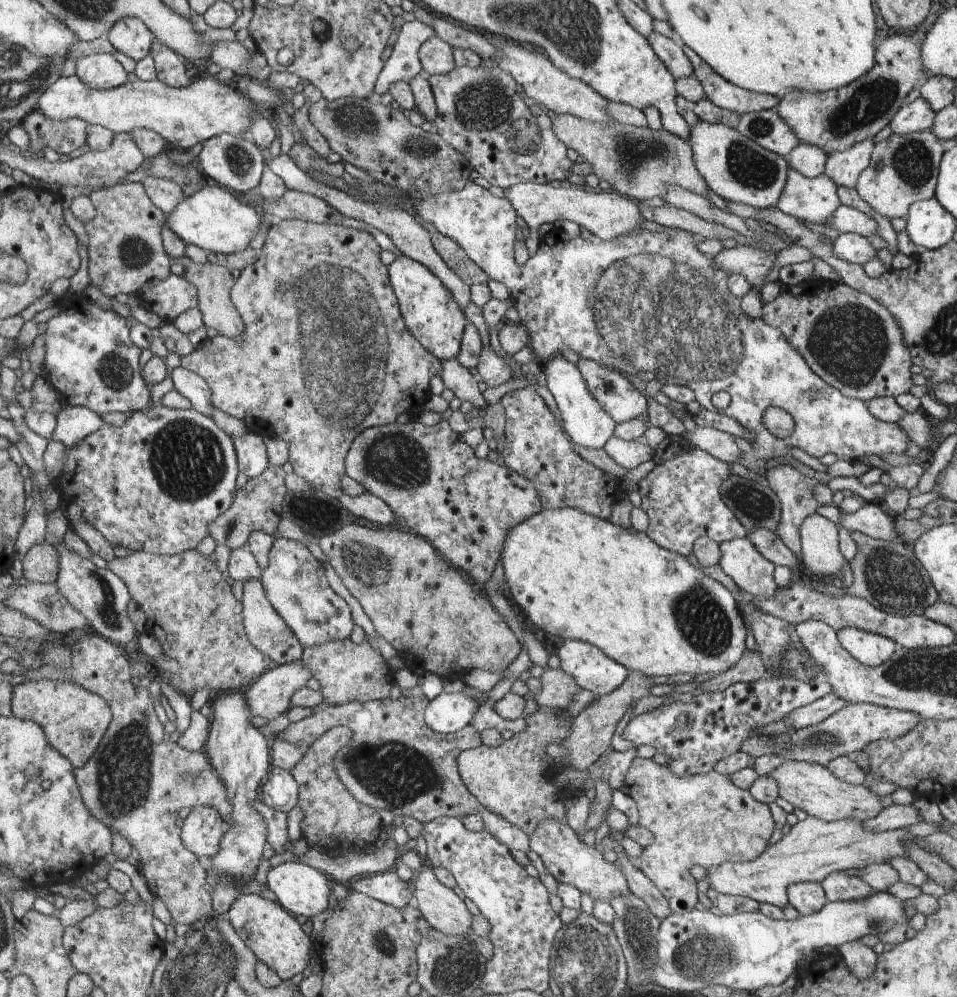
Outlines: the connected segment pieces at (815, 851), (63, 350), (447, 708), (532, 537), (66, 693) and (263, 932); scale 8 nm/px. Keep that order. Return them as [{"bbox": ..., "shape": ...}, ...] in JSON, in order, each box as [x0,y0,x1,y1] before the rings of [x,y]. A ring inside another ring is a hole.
[{"bbox":[705,815,927,910],"shape":[[[808,815],[806,820],[792,826],[790,832],[776,844],[770,846],[762,856],[752,861],[726,861],[721,863],[717,868],[708,871],[705,880],[710,884],[710,888],[716,890],[719,894],[746,897],[760,904],[767,903],[783,910],[789,904],[788,890],[796,883],[812,881],[821,884],[834,872],[843,872],[852,870],[852,868],[862,870],[870,864],[888,863],[890,858],[896,856],[907,857],[906,848],[904,848],[906,838],[908,840],[914,839],[919,846],[927,848],[923,839],[913,837],[906,827],[888,832],[876,832],[866,830],[862,826],[862,822],[858,822],[858,820],[826,822]]]},{"bbox":[42,304,154,415],"shape":[[[90,304],[90,312],[86,312],[86,306],[84,306],[84,312],[82,312],[82,310],[64,310],[60,316],[57,315],[52,317],[47,323],[48,328],[46,328],[46,334],[44,336],[46,338],[46,356],[44,356],[42,376],[58,392],[59,400],[64,406],[86,406],[86,408],[94,410],[98,415],[107,412],[142,412],[147,410],[146,406],[148,406],[148,404],[150,404],[150,408],[153,407],[154,402],[150,400],[150,392],[148,392],[148,388],[146,388],[146,384],[144,384],[144,378],[140,376],[139,359],[143,349],[138,348],[138,346],[130,340],[130,328],[132,322],[129,318],[122,318],[122,316],[119,316],[113,310],[102,309],[96,306],[96,304]]]},{"bbox":[425,691,479,735],"shape":[[[443,691],[429,700],[425,708],[425,721],[436,733],[448,735],[459,732],[470,725],[479,706],[478,700],[464,691],[455,694]]]},{"bbox":[501,508,746,678],"shape":[[[576,508],[545,509],[538,512],[522,524],[514,526],[508,539],[505,541],[504,551],[501,553],[502,568],[506,576],[506,585],[518,608],[524,610],[528,620],[542,629],[549,636],[558,638],[574,639],[596,645],[606,656],[612,657],[614,661],[625,666],[630,672],[642,673],[650,678],[659,676],[671,676],[677,674],[698,675],[700,678],[714,676],[728,672],[734,664],[742,660],[744,648],[746,648],[746,626],[742,622],[742,616],[736,608],[734,596],[720,582],[716,582],[702,572],[694,568],[688,558],[669,549],[661,548],[657,542],[650,540],[645,532],[637,531],[633,527],[622,528],[614,525],[609,520],[594,517],[588,513],[581,512]]]},{"bbox":[11,679,113,769],"shape":[[[27,679],[14,687],[11,710],[12,715],[20,720],[40,724],[49,743],[74,769],[83,768],[89,763],[113,722],[113,712],[108,702],[72,680]]]},{"bbox":[228,894,312,981],"shape":[[[242,894],[230,908],[228,918],[238,936],[254,952],[257,961],[266,964],[281,981],[291,980],[308,966],[312,942],[296,922],[296,918],[288,914],[279,903],[262,898],[259,894]]]}]

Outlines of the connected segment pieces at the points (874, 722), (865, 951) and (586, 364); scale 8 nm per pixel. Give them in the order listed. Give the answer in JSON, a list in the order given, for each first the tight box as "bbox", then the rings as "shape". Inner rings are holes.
[{"bbox":[740,703,922,765],"shape":[[[852,703],[828,716],[826,720],[818,725],[791,731],[788,748],[782,748],[782,746],[774,744],[773,738],[754,735],[746,738],[740,744],[740,751],[754,758],[773,754],[782,756],[785,760],[828,765],[833,759],[839,757],[854,757],[866,748],[870,742],[902,738],[908,732],[912,732],[922,720],[920,714],[910,712],[910,710],[899,710],[898,708],[889,708],[873,703]]]},{"bbox":[837,940,878,980],"shape":[[[862,940],[849,941],[837,948],[838,953],[844,960],[848,970],[858,978],[866,980],[874,974],[876,964],[878,964],[878,955],[873,948],[863,944]]]},{"bbox":[578,359,648,423],"shape":[[[580,359],[578,370],[589,388],[590,394],[602,406],[602,410],[610,415],[616,423],[626,422],[634,418],[648,421],[648,402],[646,398],[628,382],[618,370],[610,370],[600,362],[590,359]],[[624,394],[630,400],[624,402]]]}]

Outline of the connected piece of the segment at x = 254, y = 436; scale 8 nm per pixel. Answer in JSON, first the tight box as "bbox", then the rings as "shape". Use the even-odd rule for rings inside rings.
{"bbox":[234,432,270,479],"shape":[[[248,432],[234,438],[234,445],[237,446],[238,468],[248,479],[258,476],[270,465],[266,444],[257,433]]]}

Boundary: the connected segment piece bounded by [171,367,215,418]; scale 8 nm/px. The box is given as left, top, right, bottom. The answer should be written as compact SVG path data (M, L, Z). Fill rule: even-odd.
M183 367L172 370L171 377L174 384L172 388L191 401L191 408L212 418L212 410L215 407L208 384L198 374Z

